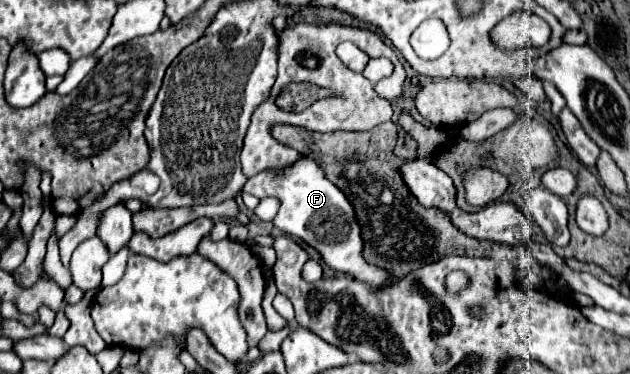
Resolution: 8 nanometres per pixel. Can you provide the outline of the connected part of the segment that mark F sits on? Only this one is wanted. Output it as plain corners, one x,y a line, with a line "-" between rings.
304,157
302,161
286,167
280,175
272,171
258,173
248,179
242,191
252,193
260,199
278,197
280,211
272,221
274,227
278,227
288,235
304,239
310,247
314,247
322,255
322,261
330,269
352,275
354,279
368,283
372,289
382,289
390,285
394,275
388,273
386,269
370,265
362,255
364,239
360,237
360,223
356,221
352,203
348,201
348,197
344,197
342,189
336,189
336,185
332,185
332,181
324,177
324,171
316,165
314,159

